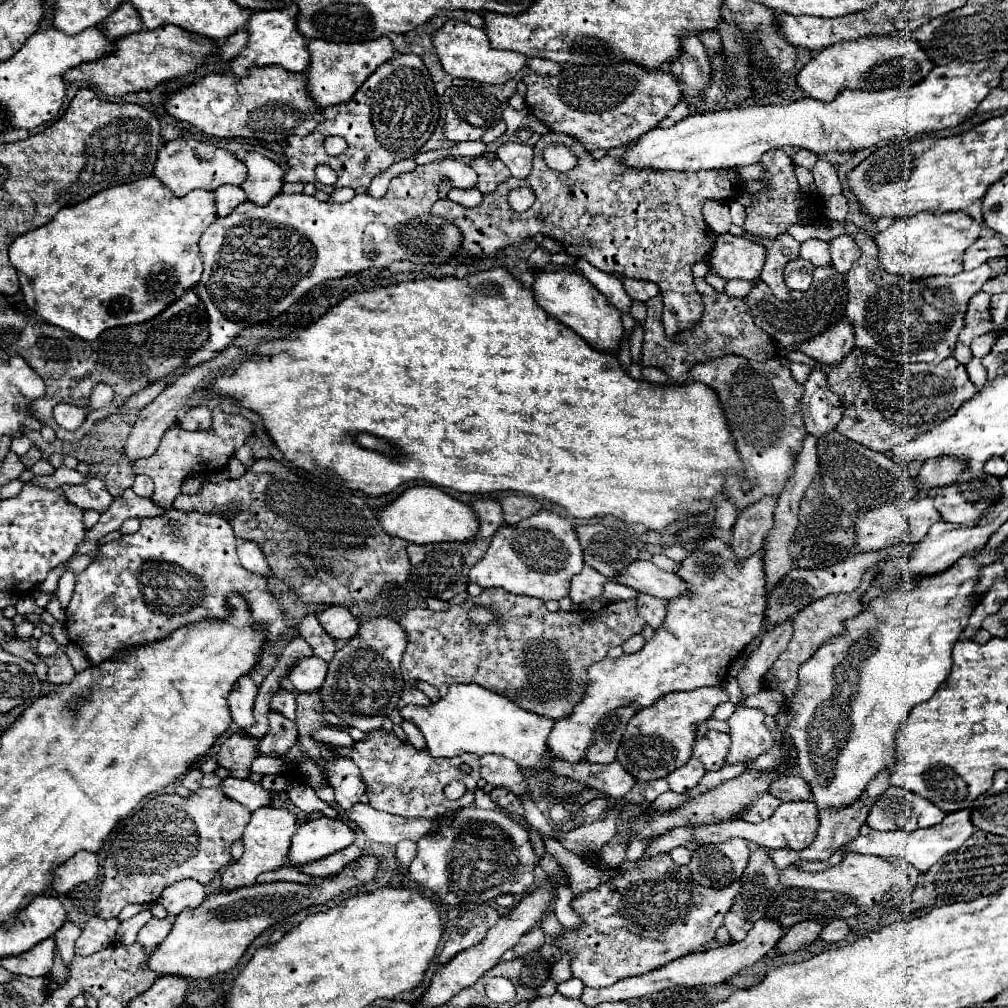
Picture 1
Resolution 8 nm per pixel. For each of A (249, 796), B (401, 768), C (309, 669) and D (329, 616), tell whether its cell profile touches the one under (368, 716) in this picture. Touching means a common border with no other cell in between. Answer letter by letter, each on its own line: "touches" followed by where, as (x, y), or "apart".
A: apart
B: touches (373, 729)
C: touches (325, 676)
D: touches (356, 631)

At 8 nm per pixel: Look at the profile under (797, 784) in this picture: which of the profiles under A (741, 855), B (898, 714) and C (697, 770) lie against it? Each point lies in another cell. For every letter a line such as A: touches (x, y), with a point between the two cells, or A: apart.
A: apart
B: touches (805, 782)
C: apart

